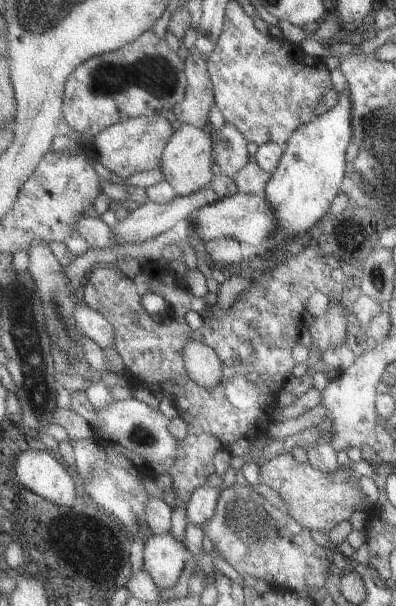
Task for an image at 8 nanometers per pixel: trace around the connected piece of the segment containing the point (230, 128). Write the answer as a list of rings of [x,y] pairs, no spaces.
[[[227,121],[225,127],[215,133],[215,141],[216,164],[224,176],[233,178],[251,163],[250,141],[235,123]]]

